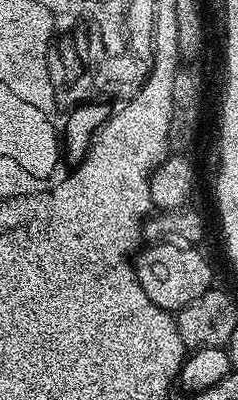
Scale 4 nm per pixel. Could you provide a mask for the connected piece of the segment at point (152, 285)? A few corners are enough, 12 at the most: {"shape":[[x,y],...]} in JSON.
{"shape":[[157,241],[135,259],[143,293],[178,313],[214,286],[193,245]]}

